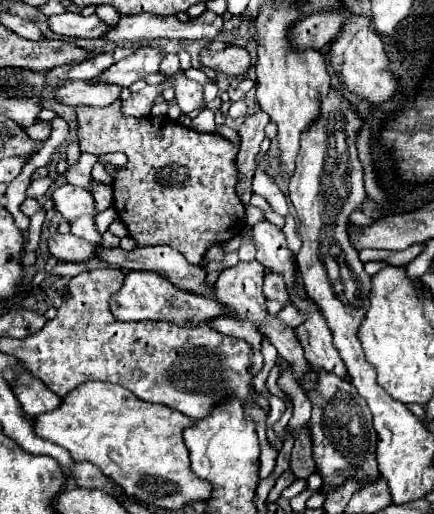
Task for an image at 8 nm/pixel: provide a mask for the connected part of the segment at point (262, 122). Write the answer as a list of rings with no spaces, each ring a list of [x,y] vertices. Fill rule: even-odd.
[[[263,111],[253,113],[251,117],[247,117],[243,121],[243,125],[239,127],[239,139],[241,139],[241,147],[239,147],[239,155],[237,155],[237,165],[239,165],[239,185],[237,185],[237,193],[243,201],[243,205],[249,205],[249,199],[253,195],[251,191],[251,177],[257,169],[255,165],[255,155],[259,153],[261,141],[265,139],[263,129],[269,123],[269,115]]]

